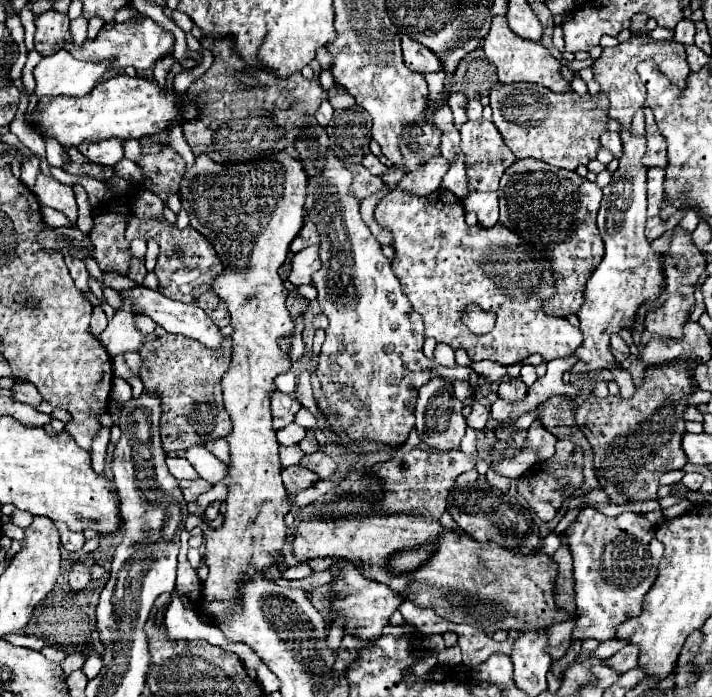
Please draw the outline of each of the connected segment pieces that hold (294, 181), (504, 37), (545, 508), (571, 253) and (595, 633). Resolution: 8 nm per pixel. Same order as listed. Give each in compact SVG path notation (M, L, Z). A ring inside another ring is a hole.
M281 151L281 153L275 153L271 159L267 159L265 161L265 155L261 155L261 157L257 157L255 161L247 161L247 163L239 163L239 165L219 165L219 163L215 163L209 155L197 155L195 157L195 163L191 165L191 167L187 167L187 171L185 171L185 175L183 175L183 179L181 179L181 185L179 185L181 189L179 189L179 197L181 197L181 205L183 205L183 209L187 211L187 215L189 215L189 219L191 219L191 227L193 229L197 229L211 245L213 245L213 249L217 251L217 255L219 255L219 259L221 259L221 263L223 263L223 273L221 275L217 275L215 279L213 279L213 289L215 289L215 293L219 295L219 299L221 301L225 301L225 305L227 305L227 311L229 311L229 317L231 317L231 327L233 327L233 333L231 333L231 339L233 339L233 353L231 353L231 365L229 365L229 369L225 371L225 375L221 377L221 387L223 387L223 401L225 401L225 409L227 409L227 413L229 413L229 417L231 417L231 423L233 423L233 431L225 437L225 441L229 443L229 451L231 451L231 459L229 459L229 471L227 471L227 475L225 475L225 485L227 485L227 489L229 489L229 493L227 493L227 497L225 497L225 511L223 511L223 525L219 527L219 529L211 529L201 517L195 517L195 515L188 515L185 521L185 529L187 531L191 531L194 527L198 526L202 529L203 535L205 535L205 565L209 567L209 577L207 577L207 581L203 583L203 601L205 603L209 603L209 601L227 601L229 605L235 605L235 601L239 601L239 583L241 581L247 581L247 579L251 579L251 577L255 577L257 573L263 573L263 571L267 571L267 569L271 569L275 563L277 563L277 559L275 557L279 557L281 553L283 553L283 545L285 545L285 541L287 541L287 525L285 525L285 515L287 513L291 513L291 497L287 495L287 491L285 491L285 487L283 487L283 481L281 481L281 461L279 461L279 445L277 445L277 439L275 439L275 429L271 427L271 407L269 407L269 403L271 403L271 395L269 393L273 393L277 387L275 387L275 377L277 375L281 375L281 373L285 373L285 371L289 371L291 369L291 359L289 359L289 349L285 351L285 349L281 349L279 347L279 341L281 339L287 339L287 337L293 337L293 329L295 329L295 325L293 325L293 317L291 317L291 313L289 313L289 309L287 309L287 305L285 305L285 299L287 299L287 289L285 289L285 285L283 285L283 281L281 281L281 277L279 277L279 267L285 263L285 259L287 259L287 255L289 255L289 245L291 245L291 241L295 239L295 235L299 233L299 229L301 229L301 225L303 225L303 203L305 203L305 197L307 197L307 177L305 177L305 173L303 173L303 169L301 169L301 165L299 165L299 161L297 159L293 159L291 155L287 155L285 151Z
M503 15L495 17L495 21L489 29L489 35L485 37L483 49L485 49L487 59L491 63L495 63L501 83L517 83L517 81L539 83L555 93L567 93L571 89L569 83L561 77L561 63L549 53L549 49L545 49L541 43L525 41L519 35L515 35L507 25L507 17L503 17Z
M557 441L555 445L555 455L539 465L535 465L529 473L525 473L519 479L517 491L525 497L529 507L537 513L541 521L551 521L559 507L575 495L577 489L583 485L583 449L577 447L571 441Z
M519 159L501 177L499 223L519 233L519 237L529 241L543 255L549 255L549 263L557 275L557 293L545 301L545 311L555 317L567 317L579 311L585 283L595 271L595 265L603 259L603 239L595 223L599 203L601 189L595 183L579 177L575 171L555 169L537 159Z
M591 507L583 509L577 515L577 519L565 529L565 537L563 545L553 555L555 563L559 565L555 599L557 605L563 607L565 611L573 611L576 603L579 617L576 621L567 619L565 623L555 623L547 629L549 643L545 651L547 655L551 655L553 661L559 661L567 653L571 641L577 639L583 641L589 637L597 641L611 639L615 629L623 621L637 615L641 611L643 597L647 595L657 577L657 565L663 557L663 543L657 541L655 529L651 525L647 525L645 521L625 521L625 515L605 517ZM573 573L575 573L575 593L573 593Z

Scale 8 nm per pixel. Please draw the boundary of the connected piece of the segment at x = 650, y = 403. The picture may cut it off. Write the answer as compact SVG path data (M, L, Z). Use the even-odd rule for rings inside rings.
M667 363L667 365L657 365L645 371L645 381L643 385L637 387L635 397L623 399L623 397L589 397L581 407L575 411L577 427L585 433L587 441L593 447L595 453L595 475L599 479L601 489L607 493L609 503L613 505L625 505L625 503L635 503L635 501L649 501L657 499L659 491L659 477L667 471L683 469L687 463L687 457L679 445L683 433L685 433L685 419L683 411L687 409L687 397L695 391L693 385L693 367L685 367L685 363Z

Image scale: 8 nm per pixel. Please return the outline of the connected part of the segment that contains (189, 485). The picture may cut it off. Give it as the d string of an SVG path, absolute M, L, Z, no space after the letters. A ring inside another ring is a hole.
M197 479L197 481L181 481L181 489L183 489L183 495L187 501L193 501L197 499L201 493L209 491L211 489L211 483L207 483L205 479Z

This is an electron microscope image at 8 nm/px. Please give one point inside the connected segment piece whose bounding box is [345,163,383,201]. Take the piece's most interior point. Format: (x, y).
(364, 184)

